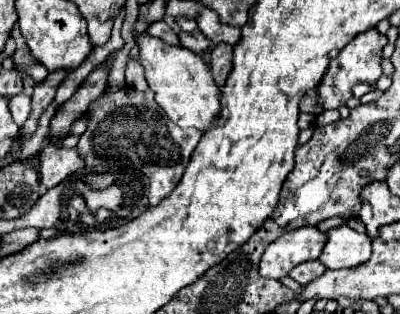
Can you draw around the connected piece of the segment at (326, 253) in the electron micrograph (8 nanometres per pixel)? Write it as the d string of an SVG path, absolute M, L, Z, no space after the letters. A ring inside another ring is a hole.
M346 223L326 231L326 237L326 245L318 257L326 269L356 267L370 259L370 237L350 229Z

